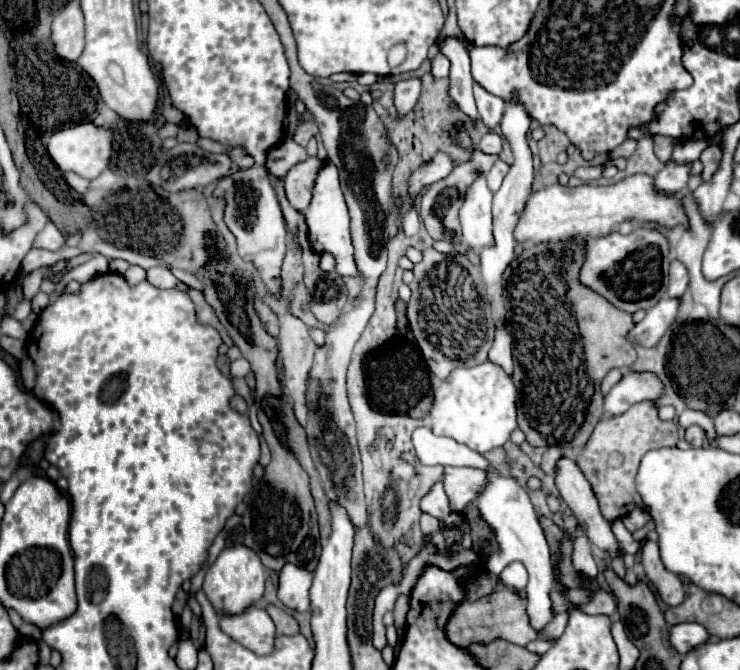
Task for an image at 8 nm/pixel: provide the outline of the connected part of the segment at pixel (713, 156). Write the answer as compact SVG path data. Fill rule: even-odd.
M709 146L703 154L701 154L701 162L703 162L703 180L709 180L713 176L713 172L717 170L721 160L721 148L719 146Z

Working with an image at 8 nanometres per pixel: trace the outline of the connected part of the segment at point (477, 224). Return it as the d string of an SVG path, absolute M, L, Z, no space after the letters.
M479 178L473 182L467 192L467 200L459 210L463 240L473 250L483 250L491 246L491 200L493 192L487 188L485 180Z

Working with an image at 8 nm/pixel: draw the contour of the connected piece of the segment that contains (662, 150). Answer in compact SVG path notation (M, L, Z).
M655 136L655 138L653 138L655 156L657 156L661 162L669 162L669 160L671 160L671 152L673 152L675 142L677 142L677 140L671 140L669 136Z

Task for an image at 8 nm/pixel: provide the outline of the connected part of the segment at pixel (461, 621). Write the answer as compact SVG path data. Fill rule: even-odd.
M499 584L491 594L475 602L463 602L455 610L455 614L447 624L447 638L461 648L467 648L471 642L489 642L493 638L505 638L507 642L525 646L527 642L537 638L537 632L529 624L527 598L521 598L517 590L507 588L505 584Z

